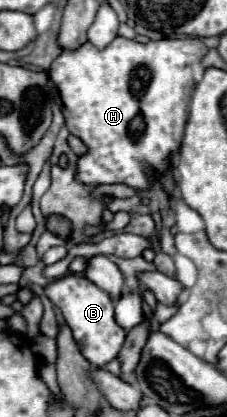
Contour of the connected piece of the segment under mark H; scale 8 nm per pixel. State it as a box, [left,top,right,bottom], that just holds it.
[48,36,206,190]

